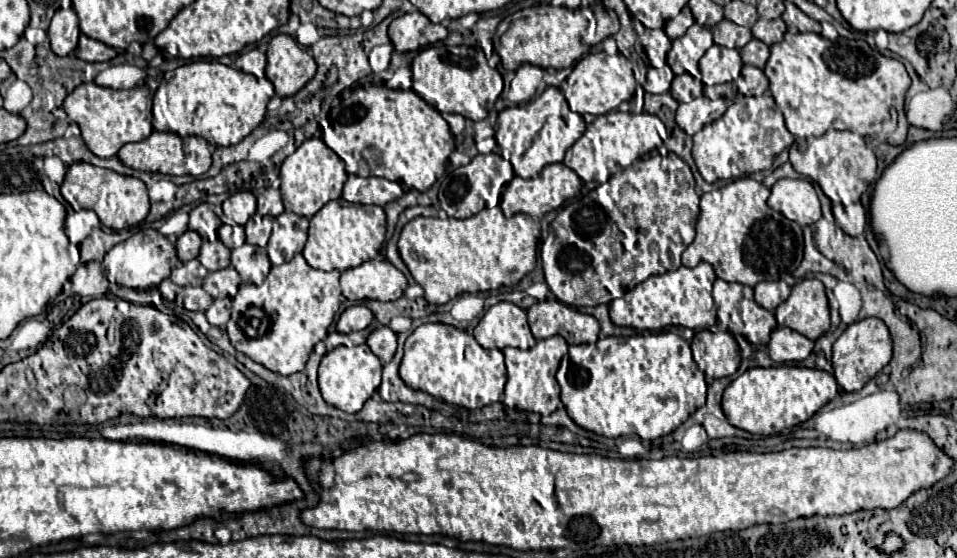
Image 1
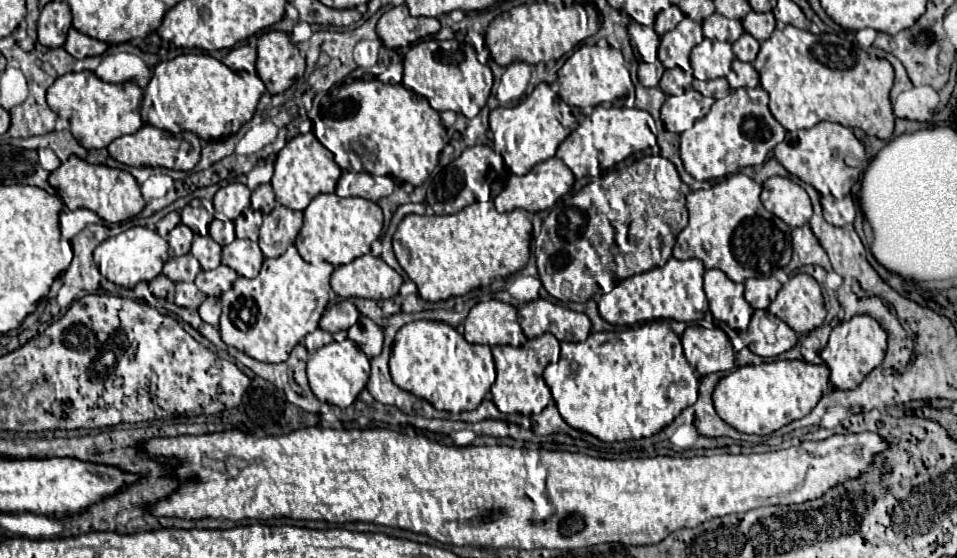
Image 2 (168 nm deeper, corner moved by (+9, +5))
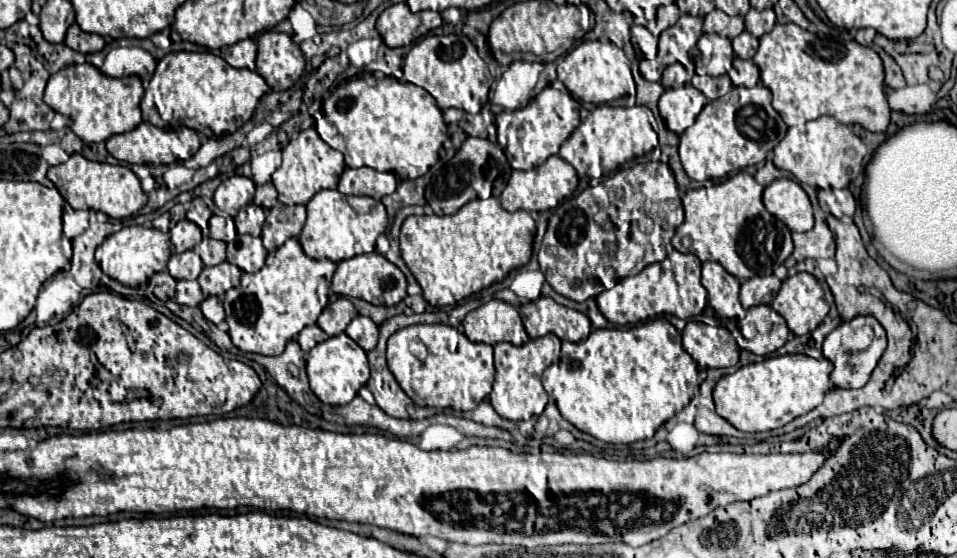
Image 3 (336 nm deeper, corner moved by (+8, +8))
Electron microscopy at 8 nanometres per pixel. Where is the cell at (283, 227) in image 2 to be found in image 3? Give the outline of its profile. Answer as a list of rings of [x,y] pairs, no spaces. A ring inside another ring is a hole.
[[[277,204],[269,210],[269,216],[261,232],[261,240],[269,252],[277,250],[289,238],[299,236],[303,224],[305,224],[305,206]]]

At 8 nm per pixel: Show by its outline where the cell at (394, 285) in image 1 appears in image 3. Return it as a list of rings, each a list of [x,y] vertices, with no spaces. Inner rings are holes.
[[[371,252],[371,254],[361,254],[361,256],[353,256],[349,260],[341,260],[335,276],[333,276],[333,284],[331,290],[339,296],[347,296],[347,298],[363,298],[371,304],[383,304],[383,306],[393,306],[397,302],[401,302],[405,298],[405,290],[407,290],[407,280],[405,274],[391,264],[385,256],[381,256],[379,252]]]

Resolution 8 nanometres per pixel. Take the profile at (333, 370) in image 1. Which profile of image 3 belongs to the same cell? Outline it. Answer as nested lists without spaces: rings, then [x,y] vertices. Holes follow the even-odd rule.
[[[347,334],[333,336],[321,344],[317,344],[309,356],[307,356],[307,374],[309,374],[309,384],[315,396],[331,406],[345,406],[349,404],[361,386],[369,380],[369,364],[367,364],[367,354],[365,350],[353,342]]]

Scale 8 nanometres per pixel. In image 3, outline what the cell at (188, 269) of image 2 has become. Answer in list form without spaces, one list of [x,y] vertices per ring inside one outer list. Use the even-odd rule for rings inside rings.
[[[195,250],[173,254],[169,260],[169,274],[175,280],[196,280],[203,270],[203,262]]]

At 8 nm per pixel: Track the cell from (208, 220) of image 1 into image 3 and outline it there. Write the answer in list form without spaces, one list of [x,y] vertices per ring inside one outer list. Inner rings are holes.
[[[195,197],[186,212],[186,218],[199,226],[203,238],[208,237],[208,222],[212,212],[201,197]]]

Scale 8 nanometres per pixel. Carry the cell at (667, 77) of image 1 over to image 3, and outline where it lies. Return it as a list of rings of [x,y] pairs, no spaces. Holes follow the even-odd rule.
[[[642,59],[639,62],[639,71],[648,81],[658,82],[661,79],[661,71],[656,61]]]

